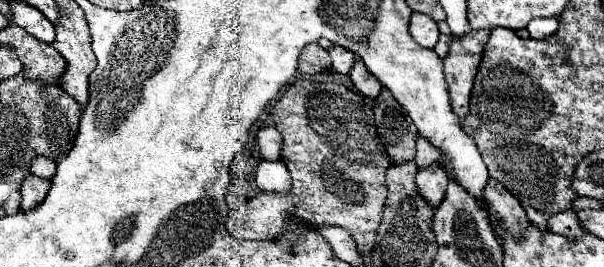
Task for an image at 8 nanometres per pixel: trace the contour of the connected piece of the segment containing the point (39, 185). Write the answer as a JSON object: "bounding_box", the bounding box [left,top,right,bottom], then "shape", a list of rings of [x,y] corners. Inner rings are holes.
{"bounding_box":[21,175,51,211],"shape":[[[29,175],[25,181],[23,181],[23,201],[21,201],[21,209],[23,211],[31,211],[35,207],[39,207],[37,203],[43,203],[43,197],[47,197],[47,191],[51,187],[51,181],[47,179],[41,179],[41,177],[35,177],[35,175]]]}

